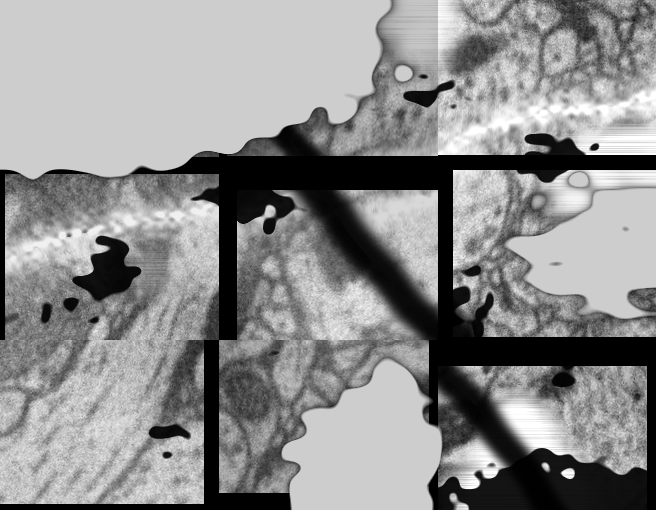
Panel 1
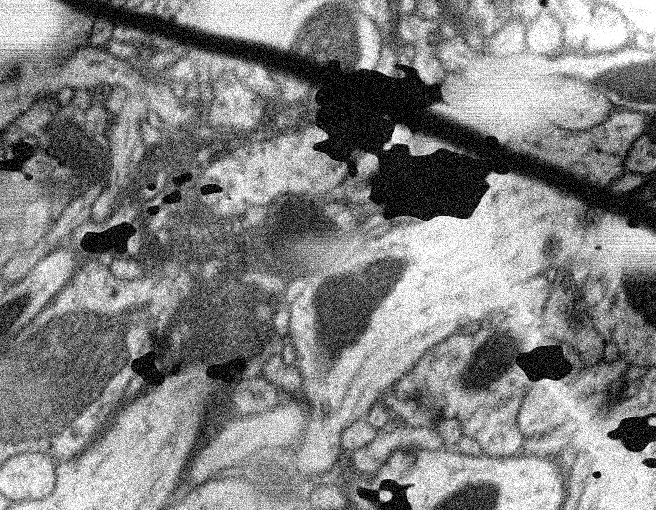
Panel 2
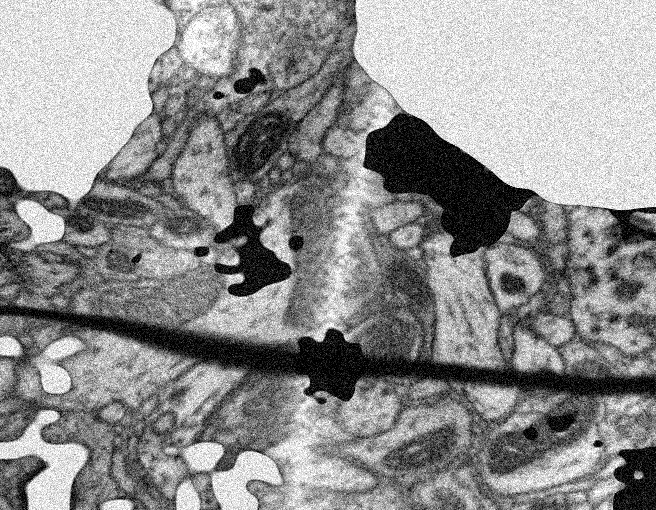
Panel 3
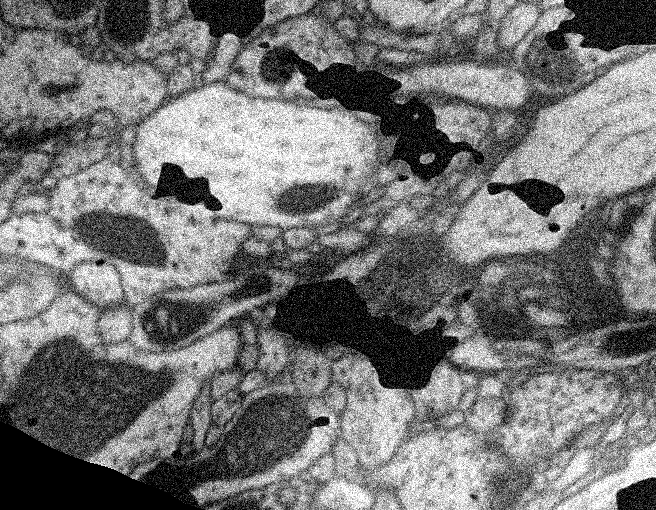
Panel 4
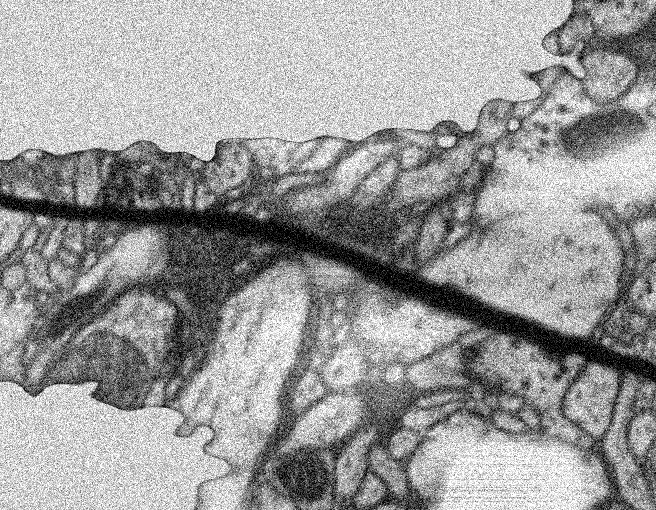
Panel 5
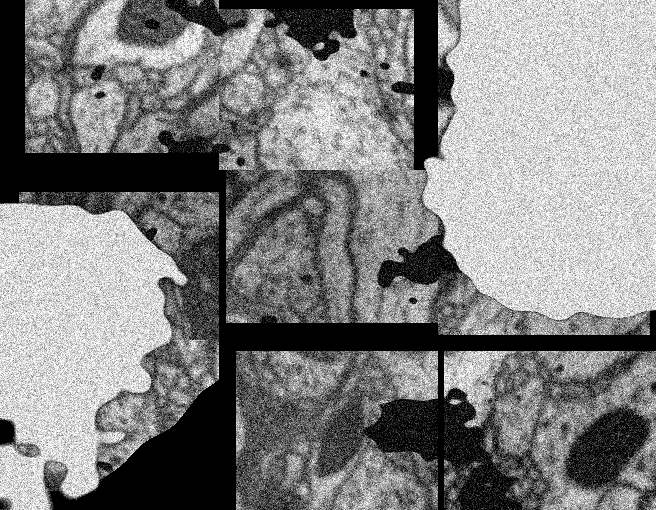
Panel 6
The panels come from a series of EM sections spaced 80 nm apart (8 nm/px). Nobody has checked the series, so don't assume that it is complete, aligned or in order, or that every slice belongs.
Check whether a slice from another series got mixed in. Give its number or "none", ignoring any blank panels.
3

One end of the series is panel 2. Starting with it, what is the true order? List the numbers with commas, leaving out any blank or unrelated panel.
2, 1, 5, 4, 6

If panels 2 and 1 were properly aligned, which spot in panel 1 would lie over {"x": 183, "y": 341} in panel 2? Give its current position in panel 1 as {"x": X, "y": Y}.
{"x": 151, "y": 283}

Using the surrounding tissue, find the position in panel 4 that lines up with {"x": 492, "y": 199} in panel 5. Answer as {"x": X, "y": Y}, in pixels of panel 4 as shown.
{"x": 239, "y": 241}

